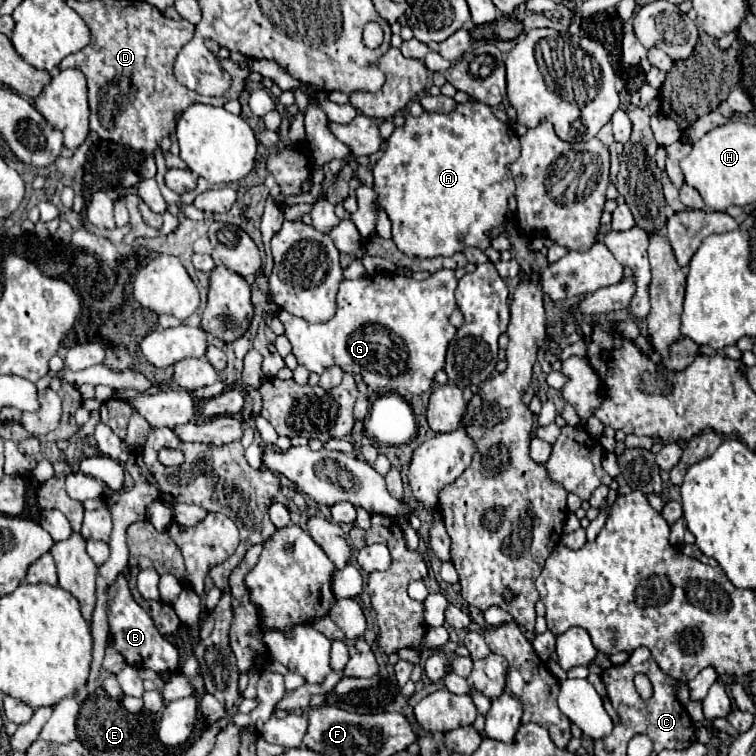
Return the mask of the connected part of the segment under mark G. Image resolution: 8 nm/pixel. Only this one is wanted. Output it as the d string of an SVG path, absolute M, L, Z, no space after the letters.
M438 270L426 280L414 280L400 274L376 274L362 276L356 280L342 280L338 290L338 308L332 320L322 324L310 324L302 318L296 318L282 310L278 318L286 328L286 338L292 344L292 352L300 364L310 372L322 374L332 366L340 366L344 372L360 374L362 380L376 392L398 392L400 396L422 394L434 384L434 374L444 368L444 356L450 340L456 334L456 328L450 326L448 318L456 308L454 290L458 278L454 270Z

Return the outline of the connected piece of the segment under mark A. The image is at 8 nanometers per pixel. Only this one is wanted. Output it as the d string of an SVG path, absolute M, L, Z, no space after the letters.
M470 100L470 102L464 102L464 104L456 104L456 108L450 112L450 114L438 114L438 112L424 112L422 116L414 118L414 116L406 116L404 120L404 126L398 126L392 136L386 140L388 142L388 148L386 152L382 154L382 158L376 162L374 166L374 190L376 190L376 196L378 196L378 202L380 206L386 210L390 222L392 222L392 240L394 244L406 254L406 256L412 256L412 258L436 258L436 256L452 256L456 252L462 252L466 246L476 246L476 248L486 248L490 244L486 232L490 232L490 228L498 226L504 216L506 216L506 210L508 210L508 198L514 194L514 180L512 180L512 174L508 170L508 164L514 162L518 158L518 152L520 152L520 140L518 136L514 134L514 130L500 122L492 108L490 106L484 106L476 100Z

